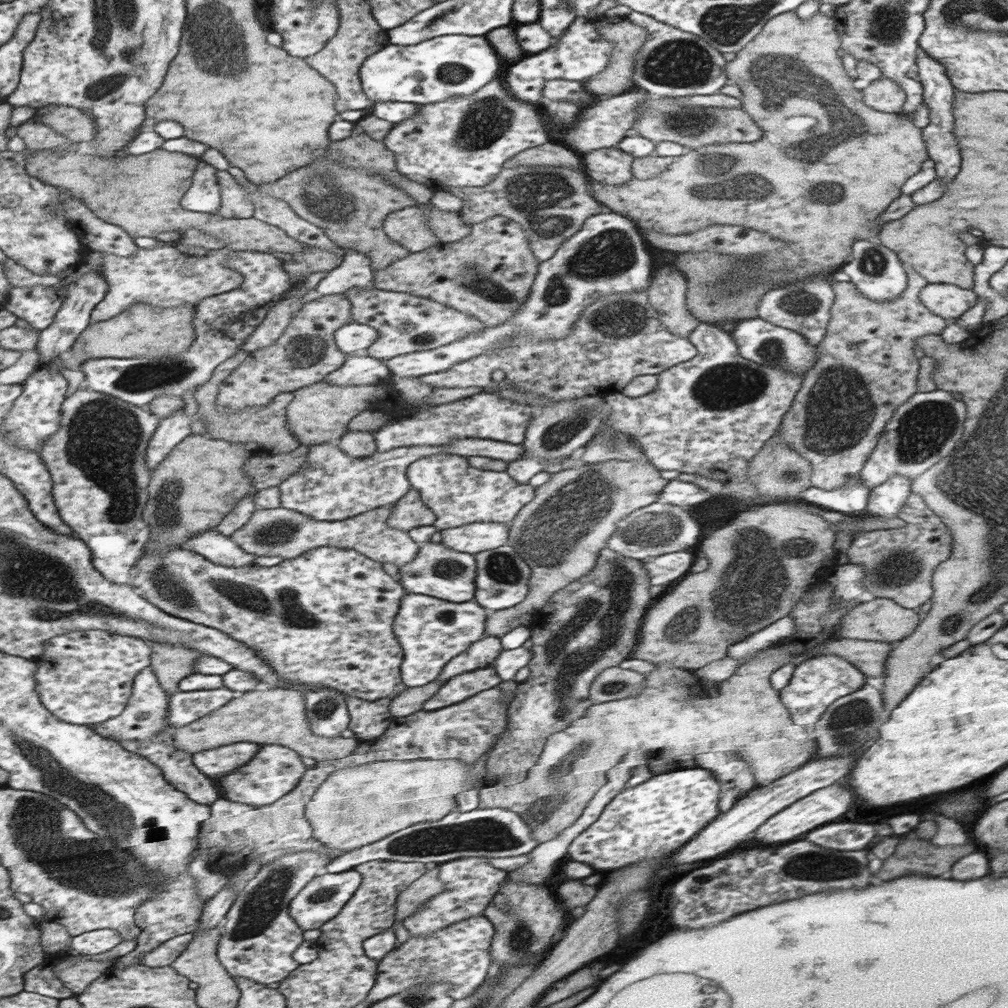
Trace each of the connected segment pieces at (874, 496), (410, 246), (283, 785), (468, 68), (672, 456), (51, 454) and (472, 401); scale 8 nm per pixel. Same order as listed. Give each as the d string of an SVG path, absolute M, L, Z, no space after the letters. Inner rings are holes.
M894 476L888 482L873 488L869 494L867 512L880 518L896 517L910 496L911 486L912 479Z
M410 205L386 216L386 235L412 253L422 252L440 243L440 239L430 231L426 205Z
M266 744L262 746L262 752L252 762L219 781L221 796L234 802L252 804L255 807L274 804L298 788L308 769L309 765L302 760L302 755L296 750L287 746Z
M448 34L430 38L418 44L400 46L400 44L388 44L382 51L371 55L366 64L361 67L361 84L366 95L370 97L372 104L378 101L409 102L416 105L425 105L438 101L445 101L456 95L470 95L481 90L494 77L500 68L498 56L490 46L489 40L484 36L466 36L463 34Z
M700 322L687 339L697 347L697 355L662 371L652 393L638 398L623 396L621 393L604 396L604 402L613 410L607 426L634 437L642 445L642 453L656 469L678 470L710 478L712 470L720 472L722 466L724 472L726 466L732 466L736 458L752 462L758 456L761 448L784 422L802 387L805 373L794 373L746 360L740 356L737 344L731 341L730 332L709 322Z
M78 388L72 396L68 397L63 405L63 420L61 423L61 430L49 438L44 451L41 456L43 460L49 465L49 470L53 474L55 482L55 498L57 500L58 508L61 509L61 515L64 520L72 526L72 529L78 534L78 538L84 540L94 552L94 564L98 570L108 578L116 582L116 584L130 584L132 582L132 568L137 566L139 560L146 553L152 537L154 536L154 526L144 520L144 512L146 512L146 506L150 502L150 484L152 484L153 470L148 468L149 456L148 448L154 436L157 434L160 427L160 421L156 418L152 412L145 408L135 406L121 400L121 398L105 394L104 392L93 391L92 388Z
M482 392L473 396L456 400L449 404L440 405L434 408L421 408L412 416L404 416L404 418L394 418L382 426L376 433L376 443L378 452L386 452L393 448L409 447L410 445L426 445L426 446L446 446L454 440L485 439L496 440L498 442L510 444L522 444L525 436L528 434L529 424L534 420L535 409L527 405L518 405L503 400L494 393Z

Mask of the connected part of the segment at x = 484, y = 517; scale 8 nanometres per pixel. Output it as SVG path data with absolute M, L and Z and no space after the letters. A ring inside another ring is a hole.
M435 455L419 459L408 469L408 485L421 492L424 503L436 512L437 520L433 526L440 532L482 521L498 521L511 523L517 515L532 502L535 488L528 484L520 484L506 472L493 472L476 469L470 466L466 457L457 455Z

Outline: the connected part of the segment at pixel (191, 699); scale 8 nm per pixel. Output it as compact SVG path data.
M226 686L216 690L197 690L171 696L170 726L175 731L204 718L237 699L242 692Z

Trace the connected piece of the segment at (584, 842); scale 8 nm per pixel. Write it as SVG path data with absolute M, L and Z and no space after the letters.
M686 768L660 773L634 788L625 788L604 807L598 820L570 842L566 858L585 862L596 870L616 870L644 858L670 854L722 814L718 812L720 786L712 772Z

